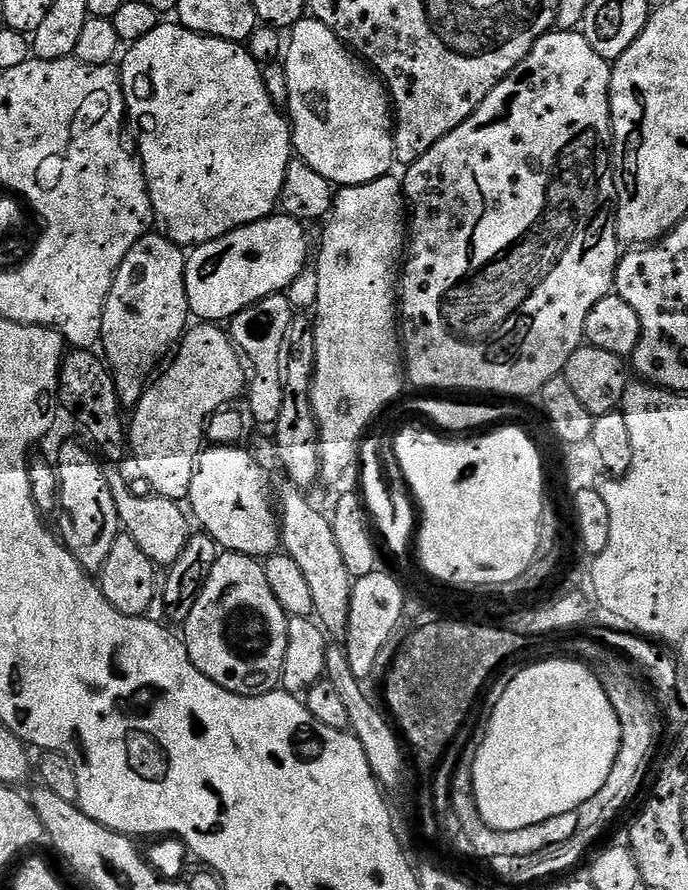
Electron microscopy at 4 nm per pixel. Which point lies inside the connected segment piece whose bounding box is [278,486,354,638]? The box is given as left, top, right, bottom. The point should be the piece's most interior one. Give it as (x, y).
(306, 535)

